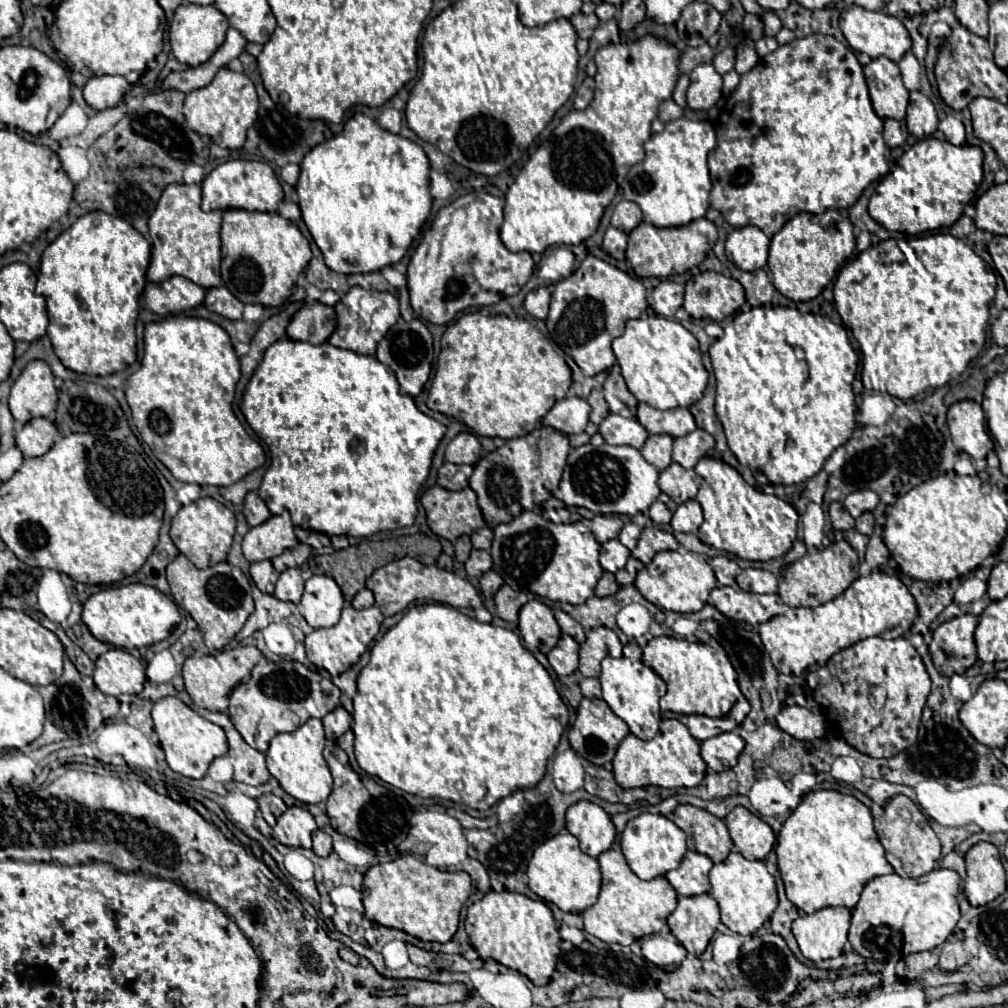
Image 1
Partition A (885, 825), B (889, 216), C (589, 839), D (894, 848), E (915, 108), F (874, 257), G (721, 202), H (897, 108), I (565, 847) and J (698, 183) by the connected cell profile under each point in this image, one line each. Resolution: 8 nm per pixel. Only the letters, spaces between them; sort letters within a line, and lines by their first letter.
A D
B
C
E
F
G
H
I
J

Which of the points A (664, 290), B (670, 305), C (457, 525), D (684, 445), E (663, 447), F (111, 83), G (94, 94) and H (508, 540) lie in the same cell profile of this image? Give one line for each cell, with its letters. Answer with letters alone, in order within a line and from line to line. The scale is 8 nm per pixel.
A B
C
D
E
F G
H

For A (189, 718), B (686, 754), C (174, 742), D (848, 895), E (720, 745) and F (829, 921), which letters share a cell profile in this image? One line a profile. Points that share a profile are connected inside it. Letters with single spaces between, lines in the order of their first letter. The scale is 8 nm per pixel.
A C
B
D
E
F

